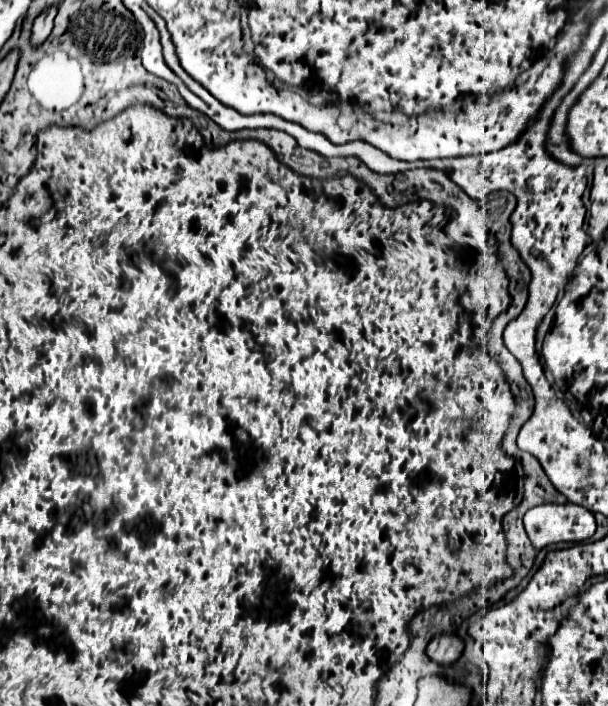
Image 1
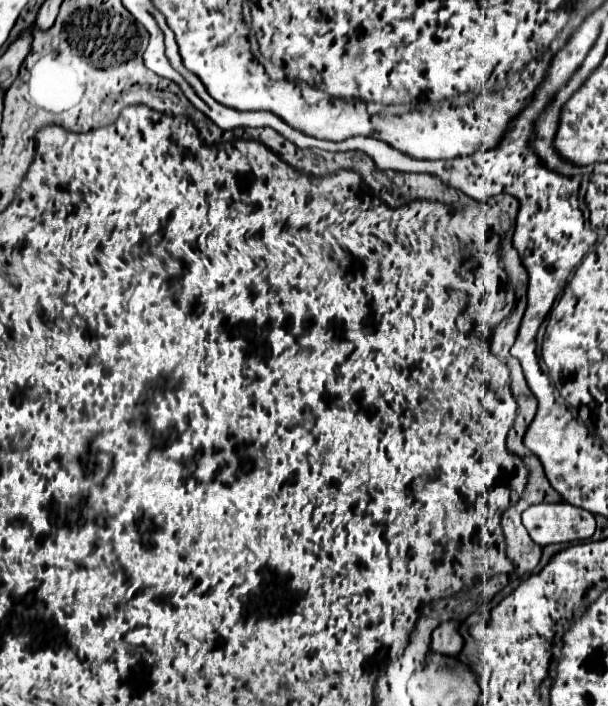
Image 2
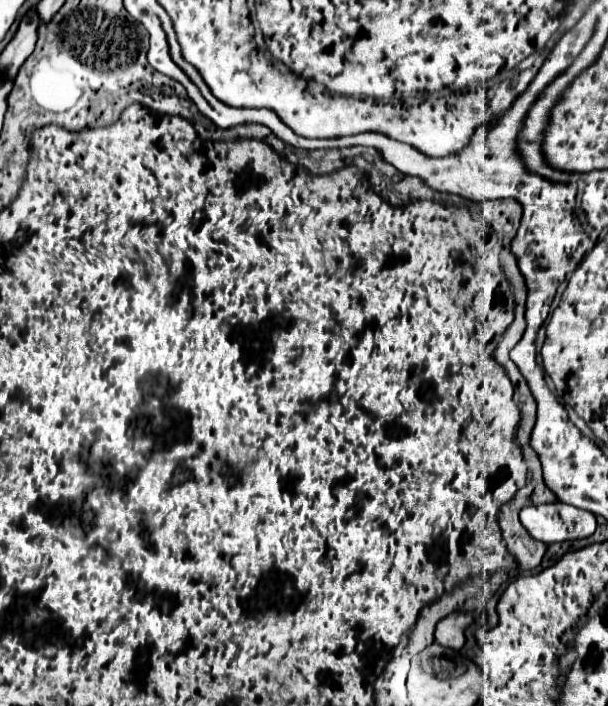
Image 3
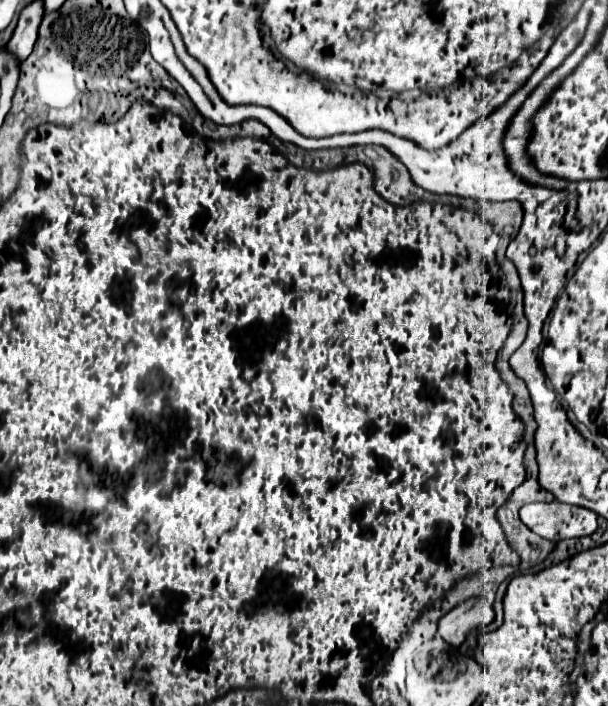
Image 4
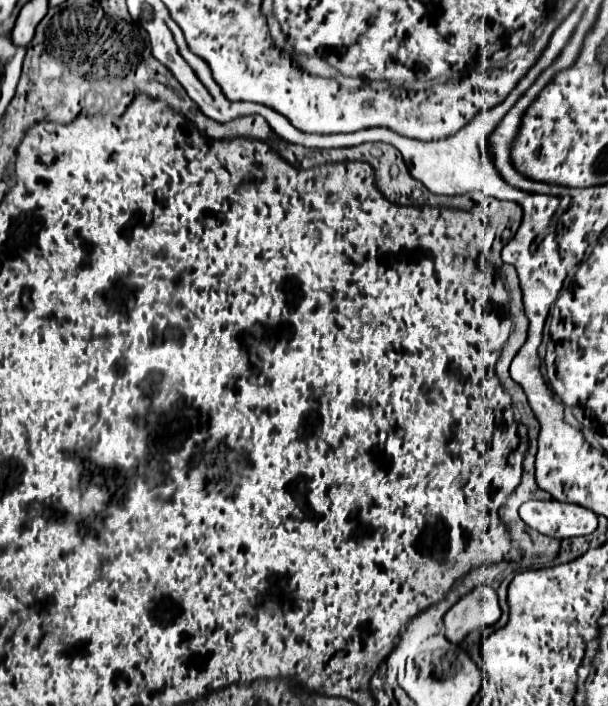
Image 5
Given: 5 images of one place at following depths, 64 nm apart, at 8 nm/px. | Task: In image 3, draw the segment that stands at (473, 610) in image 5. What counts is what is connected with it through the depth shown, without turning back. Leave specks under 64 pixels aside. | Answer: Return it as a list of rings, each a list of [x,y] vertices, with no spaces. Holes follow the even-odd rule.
[[[454,612],[438,622],[434,638],[440,646],[450,650],[460,650],[464,646],[464,628],[474,620],[474,614]]]

